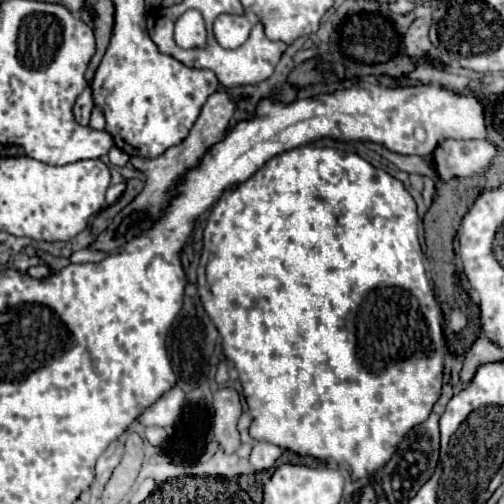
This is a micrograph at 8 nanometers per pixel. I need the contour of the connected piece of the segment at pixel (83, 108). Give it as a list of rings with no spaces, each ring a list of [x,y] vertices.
[[[87,86],[87,88],[81,92],[81,96],[77,98],[77,102],[75,102],[75,108],[73,108],[75,120],[77,120],[79,124],[89,124],[91,110],[93,110],[93,92],[91,92],[91,86]]]

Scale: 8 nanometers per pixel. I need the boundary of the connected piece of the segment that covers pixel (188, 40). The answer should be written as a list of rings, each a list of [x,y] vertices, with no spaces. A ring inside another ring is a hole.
[[[187,10],[175,24],[175,42],[181,48],[205,46],[205,22],[199,10]]]

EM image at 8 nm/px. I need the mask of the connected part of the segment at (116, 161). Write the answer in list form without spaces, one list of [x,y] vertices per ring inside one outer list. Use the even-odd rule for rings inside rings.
[[[113,146],[108,153],[108,158],[114,165],[125,166],[129,161],[130,156],[127,153],[123,152],[123,150],[117,148],[116,146]]]

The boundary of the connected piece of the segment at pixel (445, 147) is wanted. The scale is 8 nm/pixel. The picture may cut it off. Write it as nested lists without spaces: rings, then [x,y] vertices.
[[[443,140],[435,152],[435,170],[443,180],[477,176],[495,158],[497,148],[485,140]]]

